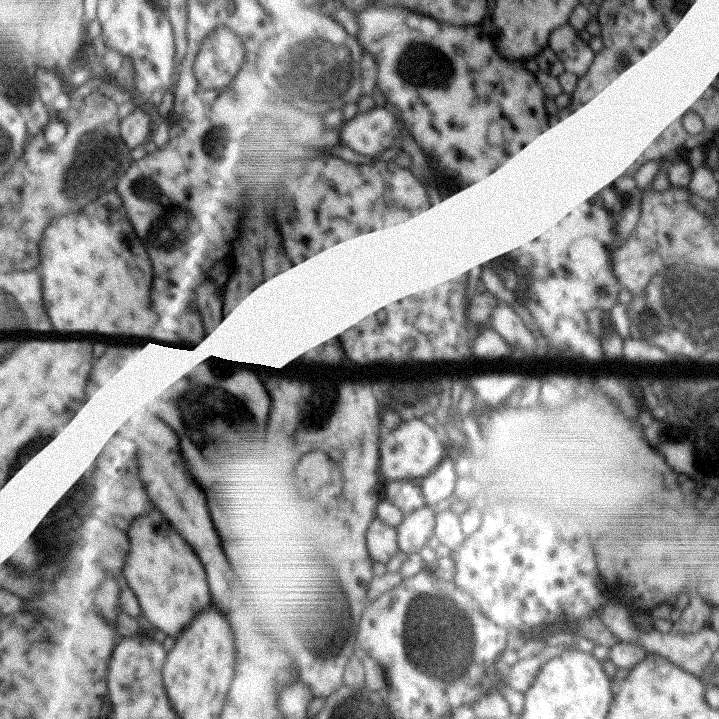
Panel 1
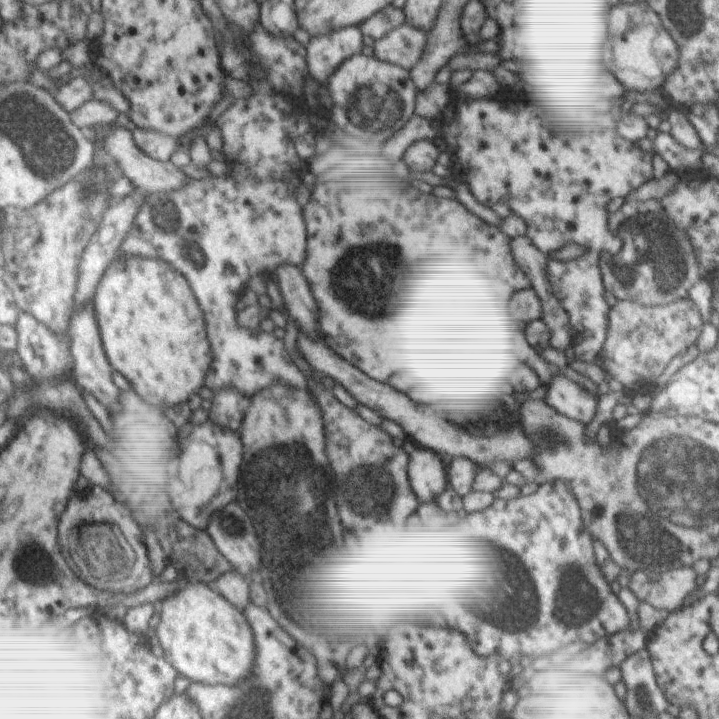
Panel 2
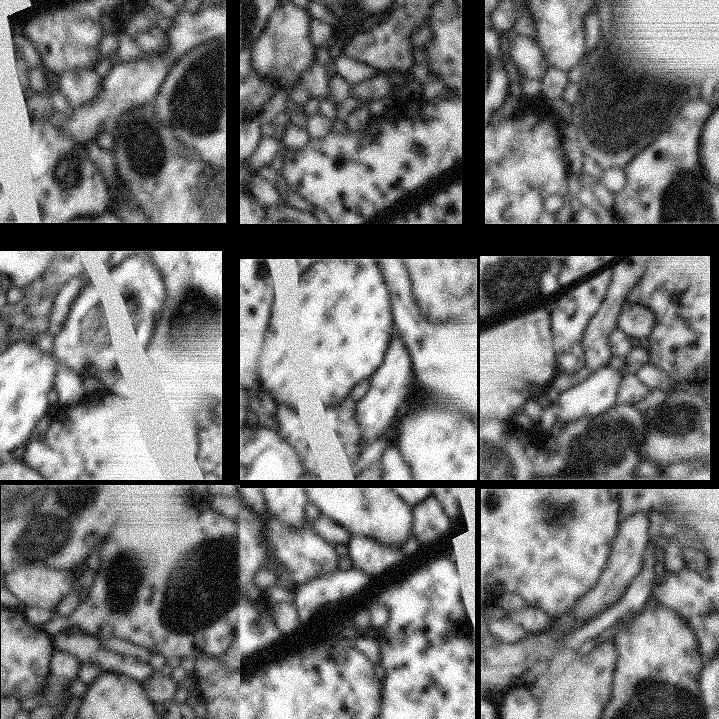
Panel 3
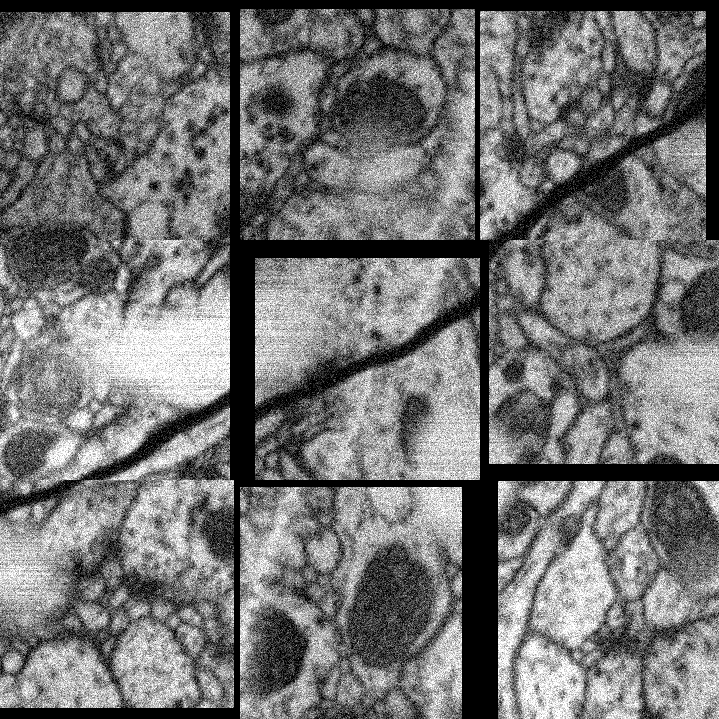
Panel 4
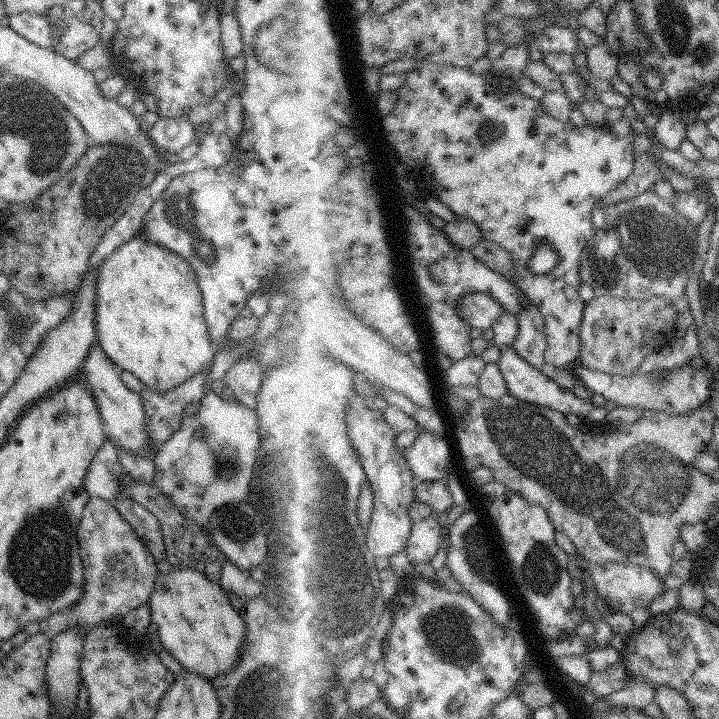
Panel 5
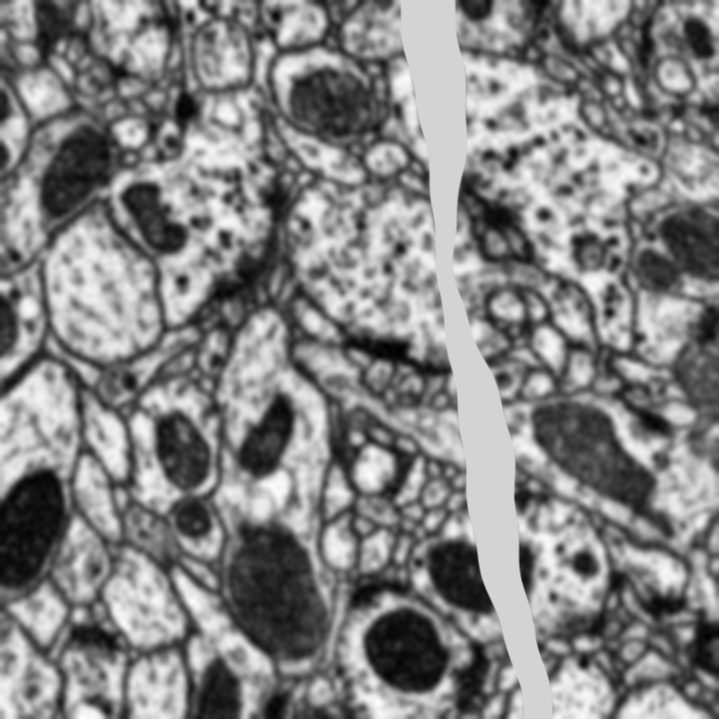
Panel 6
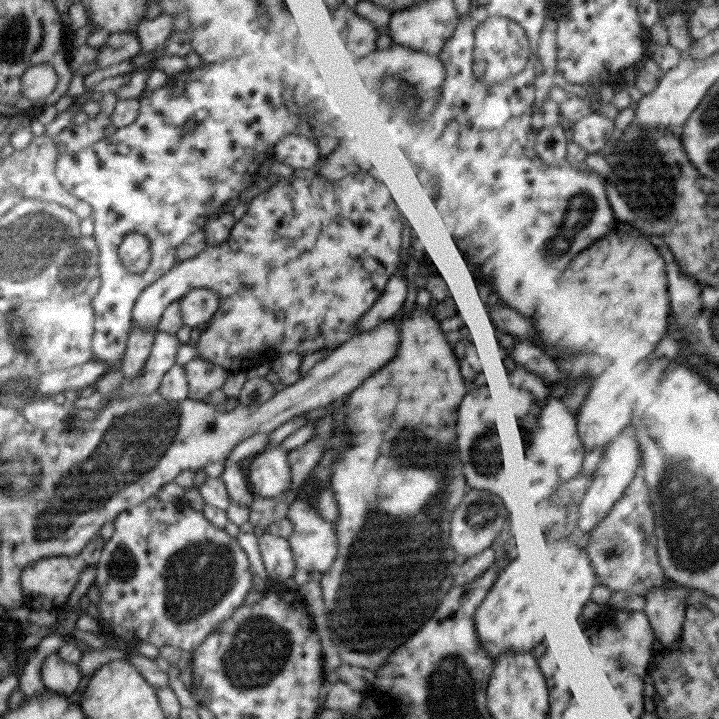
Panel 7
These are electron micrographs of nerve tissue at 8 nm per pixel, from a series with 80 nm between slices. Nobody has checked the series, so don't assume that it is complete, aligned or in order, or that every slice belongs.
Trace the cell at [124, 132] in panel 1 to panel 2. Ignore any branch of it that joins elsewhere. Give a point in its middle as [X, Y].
[162, 148]

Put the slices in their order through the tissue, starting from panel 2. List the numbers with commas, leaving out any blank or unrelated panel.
2, 3, 5, 7, 6, 4, 1

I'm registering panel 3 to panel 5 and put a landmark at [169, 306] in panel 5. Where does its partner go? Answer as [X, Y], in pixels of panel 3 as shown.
[326, 309]

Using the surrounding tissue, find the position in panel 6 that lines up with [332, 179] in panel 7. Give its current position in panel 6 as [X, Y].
[359, 185]

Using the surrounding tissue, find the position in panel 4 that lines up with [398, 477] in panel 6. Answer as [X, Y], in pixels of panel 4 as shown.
[304, 465]

